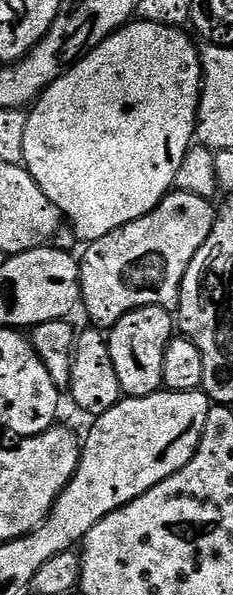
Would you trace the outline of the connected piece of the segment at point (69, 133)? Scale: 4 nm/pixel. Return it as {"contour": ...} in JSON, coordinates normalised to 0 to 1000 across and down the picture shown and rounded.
{"contour":[[[597,32],[481,55],[429,77],[412,77],[348,96],[240,138],[197,146],[197,153],[146,170],[124,183],[116,218],[103,230],[103,262],[94,276],[167,309],[176,319],[266,356],[279,375],[318,382],[326,395],[352,407],[425,403],[532,380],[549,373],[584,373],[584,366],[618,366],[704,331],[725,329],[751,314],[760,287],[807,259],[850,212],[850,173],[867,168],[867,97],[854,76],[833,76],[794,61],[777,45],[730,45],[712,40],[657,40],[648,35]]]}

